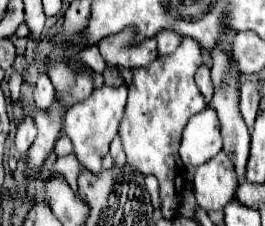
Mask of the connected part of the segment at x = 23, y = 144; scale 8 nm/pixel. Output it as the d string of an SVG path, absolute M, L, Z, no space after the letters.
M24 115L22 123L16 129L16 149L22 159L26 159L32 143L36 141L36 135L38 135L38 129L34 125L34 119L30 115Z

